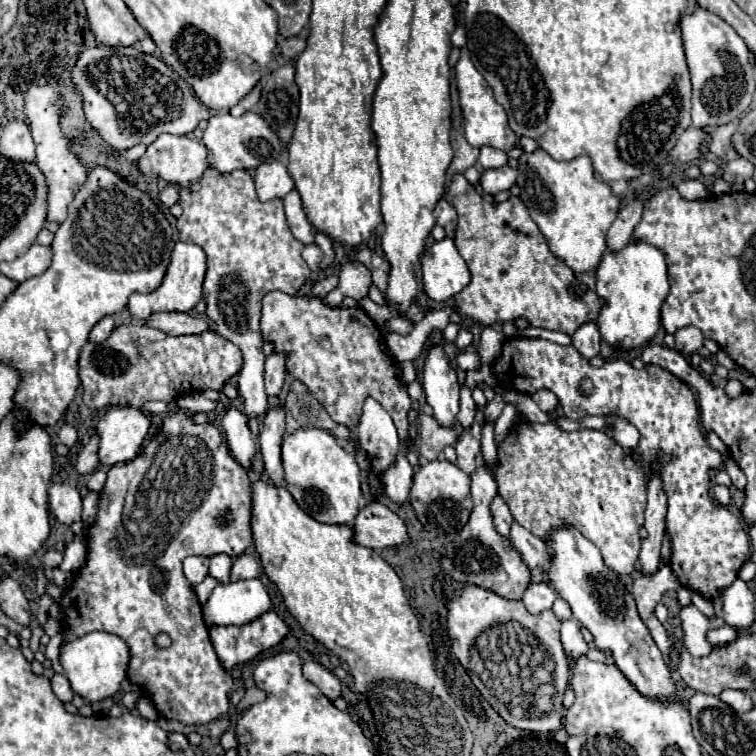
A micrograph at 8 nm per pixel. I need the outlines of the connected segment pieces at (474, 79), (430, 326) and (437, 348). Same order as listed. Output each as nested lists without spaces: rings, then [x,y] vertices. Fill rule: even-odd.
[[[461,48],[461,58],[455,66],[455,80],[457,80],[457,88],[459,88],[459,100],[461,100],[461,110],[463,110],[463,128],[465,128],[467,142],[475,148],[491,146],[491,148],[497,148],[503,152],[509,152],[511,148],[515,148],[519,138],[507,126],[507,114],[493,100],[493,90],[489,88],[485,78],[477,72],[473,62],[469,60],[467,48]]]
[[[437,310],[435,318],[423,318],[421,322],[417,322],[413,326],[413,332],[409,336],[399,336],[399,334],[385,334],[385,344],[391,352],[391,356],[397,362],[405,362],[405,360],[415,360],[421,354],[421,348],[427,340],[427,336],[431,332],[437,330],[445,330],[445,326],[449,324],[449,314],[451,310]]]
[[[435,344],[427,352],[423,390],[439,426],[453,426],[459,412],[459,382],[453,364],[445,358],[443,344]]]

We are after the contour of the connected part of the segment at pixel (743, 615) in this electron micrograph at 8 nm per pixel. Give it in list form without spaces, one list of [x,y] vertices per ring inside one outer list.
[[[735,578],[735,582],[721,590],[719,596],[711,598],[715,614],[723,618],[733,628],[747,628],[753,624],[755,618],[755,594],[749,590],[749,586]]]

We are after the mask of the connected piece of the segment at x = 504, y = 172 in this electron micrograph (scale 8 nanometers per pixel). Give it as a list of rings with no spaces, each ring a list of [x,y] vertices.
[[[503,166],[499,170],[483,170],[481,186],[487,194],[497,194],[501,190],[509,190],[517,182],[517,170]]]

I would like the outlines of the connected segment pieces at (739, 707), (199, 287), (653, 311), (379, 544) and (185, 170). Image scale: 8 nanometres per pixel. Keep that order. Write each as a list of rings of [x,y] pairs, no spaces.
[[[723,690],[723,692],[719,694],[719,698],[721,698],[725,704],[729,704],[735,712],[739,712],[739,714],[749,712],[749,710],[753,708],[753,700],[751,700],[745,692],[741,692],[741,690]]]
[[[177,242],[175,250],[171,254],[171,266],[167,268],[167,274],[161,282],[161,286],[149,294],[131,294],[127,310],[133,318],[145,320],[147,316],[153,316],[157,312],[191,312],[199,300],[203,300],[203,276],[207,272],[207,256],[205,252],[187,242]]]
[[[631,240],[619,252],[605,252],[595,276],[597,296],[601,300],[597,320],[601,338],[621,350],[643,348],[661,326],[661,306],[669,294],[665,254],[643,240]]]
[[[369,502],[355,520],[355,542],[373,550],[409,544],[405,522],[385,504]]]
[[[163,134],[159,136],[153,144],[149,144],[147,152],[139,160],[139,168],[147,176],[161,176],[169,184],[179,184],[179,186],[189,186],[201,178],[201,174],[209,168],[207,164],[207,148],[197,138],[187,138],[187,136],[173,136],[173,134]]]

